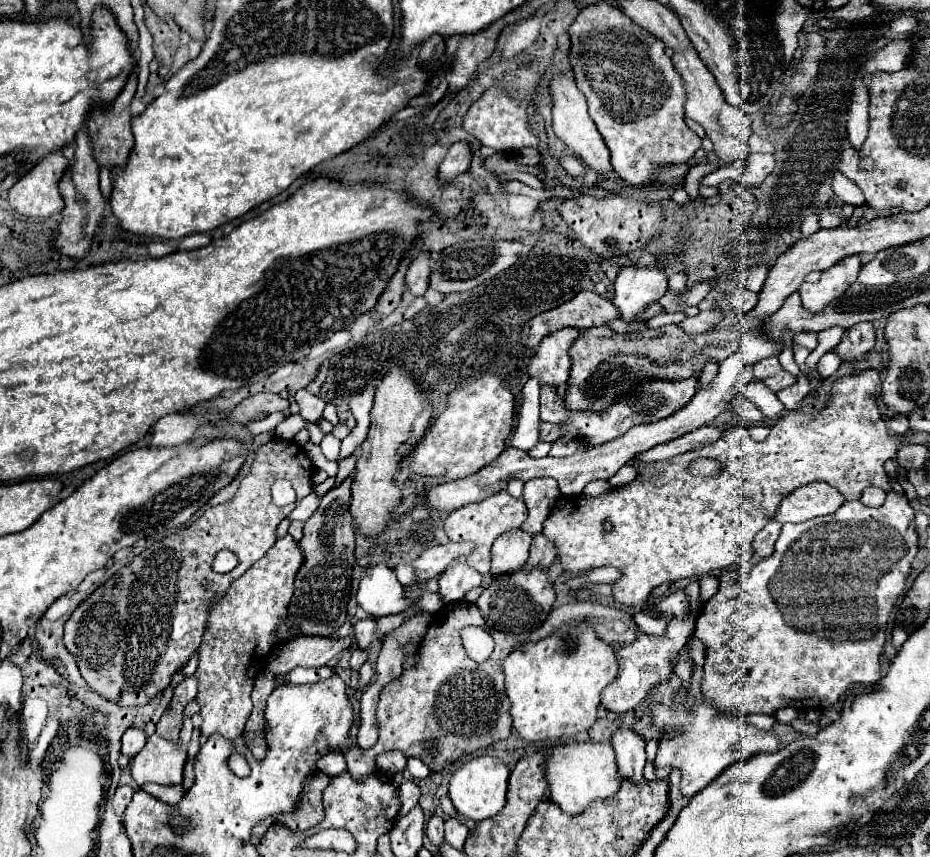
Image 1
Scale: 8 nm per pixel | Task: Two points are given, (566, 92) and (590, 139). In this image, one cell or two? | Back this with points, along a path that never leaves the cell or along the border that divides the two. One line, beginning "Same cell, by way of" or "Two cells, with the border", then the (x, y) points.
Same cell, by way of (580, 111)

